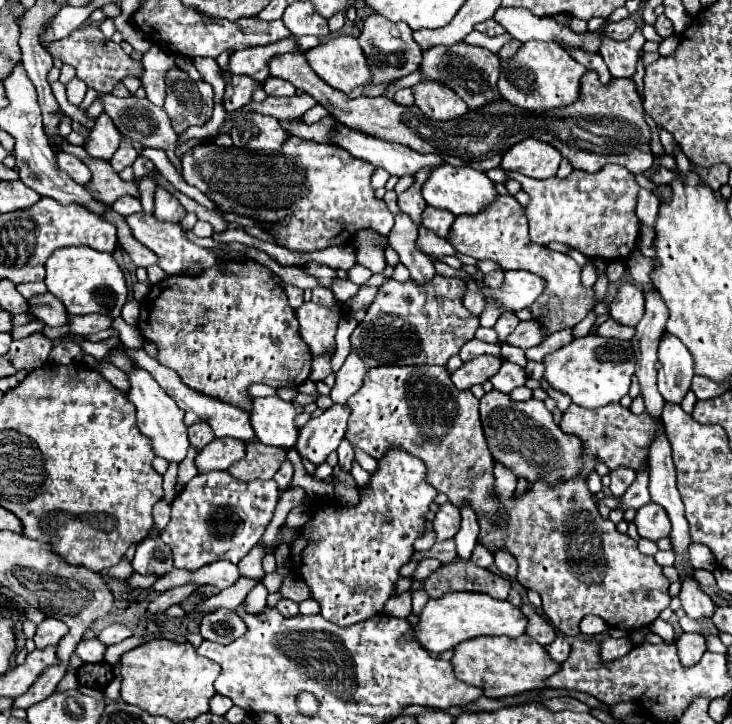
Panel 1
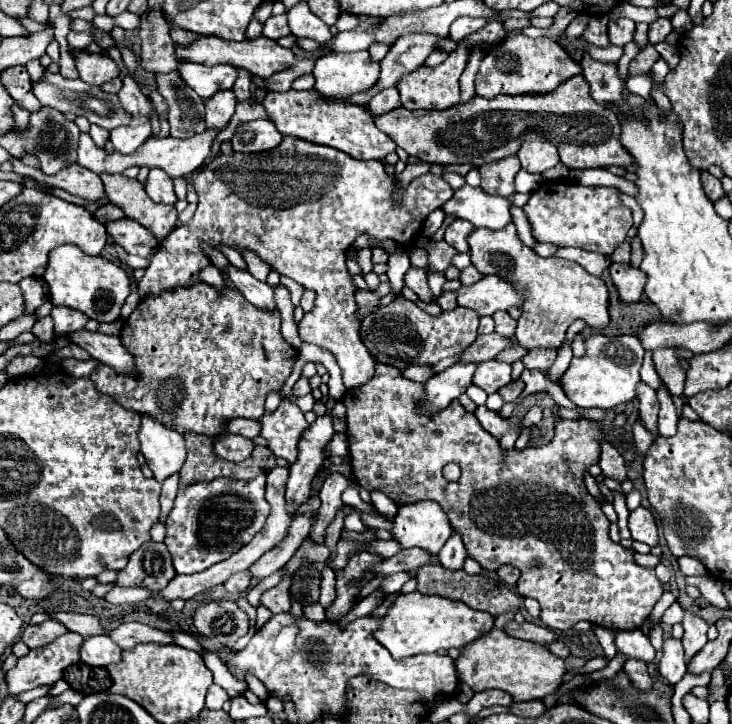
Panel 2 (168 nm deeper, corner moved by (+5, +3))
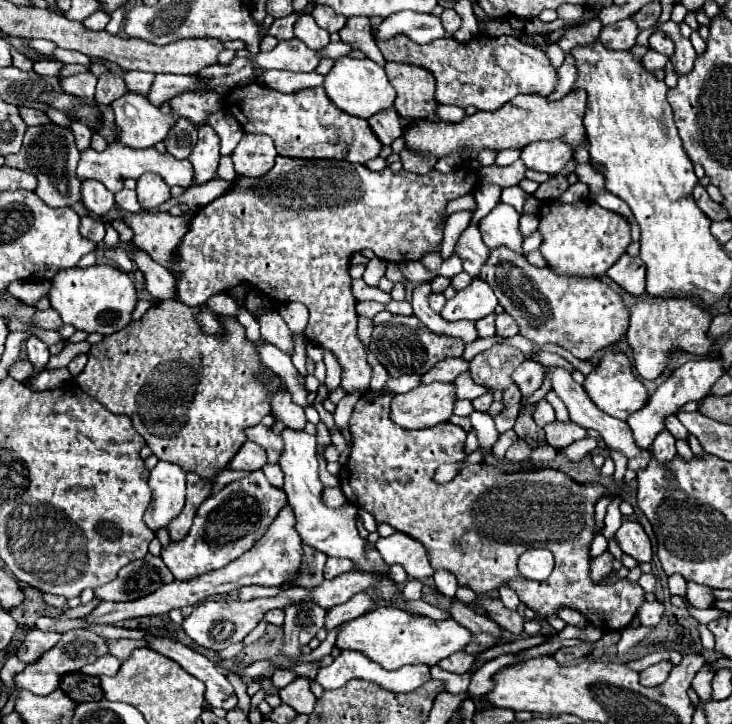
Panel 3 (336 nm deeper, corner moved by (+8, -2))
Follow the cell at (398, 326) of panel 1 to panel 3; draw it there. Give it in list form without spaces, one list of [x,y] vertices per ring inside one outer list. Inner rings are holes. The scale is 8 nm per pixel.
[[[392,316],[388,324],[374,328],[370,350],[376,354],[378,362],[388,370],[388,374],[398,378],[402,374],[426,374],[426,370],[430,370],[436,362],[444,358],[462,356],[464,344],[458,338],[436,336],[434,332],[426,330],[426,326],[422,326],[416,316]]]

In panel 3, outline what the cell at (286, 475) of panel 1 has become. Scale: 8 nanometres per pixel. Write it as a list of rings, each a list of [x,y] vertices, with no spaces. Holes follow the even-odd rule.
[[[266,464],[264,468],[264,474],[266,474],[266,478],[274,484],[274,486],[282,486],[282,482],[284,482],[284,474],[282,474],[282,468],[278,466],[278,464]]]

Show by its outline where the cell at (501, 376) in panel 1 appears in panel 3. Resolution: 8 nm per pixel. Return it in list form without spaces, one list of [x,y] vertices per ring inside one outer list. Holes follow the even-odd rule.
[[[468,372],[458,374],[458,378],[454,380],[454,386],[456,386],[456,392],[454,392],[456,400],[464,400],[464,398],[466,398],[466,400],[474,400],[474,398],[478,398],[478,396],[482,396],[482,394],[488,392],[484,386],[476,384],[476,382],[470,378]]]

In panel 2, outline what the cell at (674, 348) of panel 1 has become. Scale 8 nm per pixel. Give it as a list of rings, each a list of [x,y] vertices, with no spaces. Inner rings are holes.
[[[661,383],[661,387],[657,389],[657,399],[659,399],[659,405],[661,405],[661,411],[659,411],[659,435],[663,435],[663,437],[675,435],[679,415],[677,415],[677,409],[673,405],[673,399],[671,399],[671,393],[669,393],[667,385]]]

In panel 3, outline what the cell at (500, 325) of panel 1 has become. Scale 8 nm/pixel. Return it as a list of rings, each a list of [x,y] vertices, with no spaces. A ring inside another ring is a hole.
[[[498,314],[496,316],[496,334],[508,338],[508,336],[516,336],[518,334],[518,324],[514,322],[514,318],[510,314]]]

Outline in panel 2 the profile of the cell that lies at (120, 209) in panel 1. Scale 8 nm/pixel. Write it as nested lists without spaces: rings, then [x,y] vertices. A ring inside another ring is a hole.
[[[107,203],[107,205],[103,205],[103,207],[99,207],[97,211],[95,211],[95,217],[97,217],[97,221],[109,221],[109,219],[121,219],[125,215],[125,211],[121,209],[121,207],[117,207],[117,205],[113,205],[113,203]]]

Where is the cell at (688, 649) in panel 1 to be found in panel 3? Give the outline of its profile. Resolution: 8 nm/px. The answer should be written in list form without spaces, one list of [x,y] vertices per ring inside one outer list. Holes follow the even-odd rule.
[[[660,662],[660,664],[648,666],[646,670],[640,672],[640,682],[642,682],[642,686],[660,686],[668,678],[670,670],[672,670],[670,662]]]

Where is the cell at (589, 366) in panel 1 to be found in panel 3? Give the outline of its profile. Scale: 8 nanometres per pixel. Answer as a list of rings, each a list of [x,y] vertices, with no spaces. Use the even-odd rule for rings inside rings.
[[[606,350],[604,358],[598,362],[596,370],[586,376],[584,382],[584,390],[588,392],[588,396],[592,398],[592,402],[606,414],[620,418],[620,420],[628,420],[630,414],[634,414],[636,410],[640,410],[642,406],[646,406],[648,402],[648,390],[646,386],[640,382],[640,378],[632,372],[632,364],[630,360],[616,350]]]

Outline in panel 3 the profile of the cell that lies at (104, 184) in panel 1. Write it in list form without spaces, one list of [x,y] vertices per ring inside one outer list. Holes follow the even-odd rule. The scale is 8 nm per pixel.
[[[124,212],[128,226],[134,230],[134,246],[146,250],[150,258],[154,258],[164,268],[170,266],[170,258],[174,258],[174,250],[182,236],[188,230],[188,222],[184,218],[176,218],[168,212],[162,214],[130,214]]]

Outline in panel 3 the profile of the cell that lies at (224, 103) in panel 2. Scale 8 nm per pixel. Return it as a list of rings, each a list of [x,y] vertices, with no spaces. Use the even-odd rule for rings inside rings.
[[[210,126],[198,130],[198,142],[192,148],[190,164],[194,168],[194,184],[206,184],[216,178],[216,168],[220,160],[220,140]]]

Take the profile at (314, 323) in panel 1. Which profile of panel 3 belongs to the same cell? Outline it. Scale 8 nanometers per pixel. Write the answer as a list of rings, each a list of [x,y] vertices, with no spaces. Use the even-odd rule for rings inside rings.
[[[278,156],[274,168],[266,176],[238,178],[230,192],[204,206],[192,218],[190,230],[178,248],[178,298],[186,306],[202,306],[214,294],[228,292],[238,284],[250,284],[250,288],[256,288],[256,292],[272,302],[302,302],[310,312],[305,337],[338,356],[342,366],[342,388],[346,392],[370,388],[372,368],[366,362],[366,350],[356,336],[358,314],[350,290],[352,278],[348,274],[352,254],[370,248],[386,262],[400,264],[406,258],[420,260],[442,244],[446,204],[458,196],[474,192],[478,184],[480,176],[468,166],[458,166],[448,174],[430,170],[420,176],[406,170],[392,172],[388,166],[380,172],[372,172],[362,164],[338,160],[292,160]]]

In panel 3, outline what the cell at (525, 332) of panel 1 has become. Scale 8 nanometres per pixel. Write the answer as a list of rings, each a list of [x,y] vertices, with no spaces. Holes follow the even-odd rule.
[[[446,358],[442,362],[438,362],[438,366],[434,366],[432,370],[428,370],[422,376],[422,384],[430,384],[430,382],[452,382],[458,374],[468,370],[468,362],[462,358]]]

